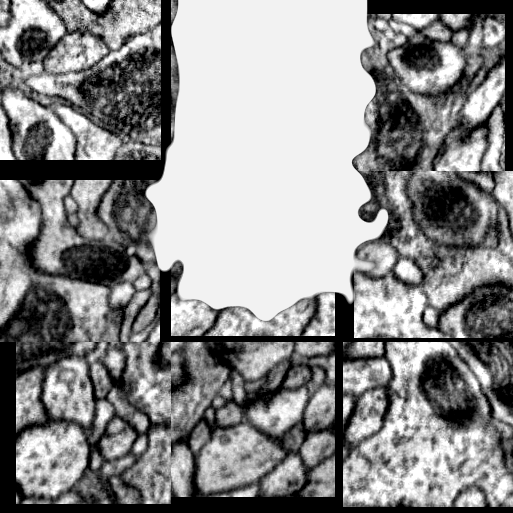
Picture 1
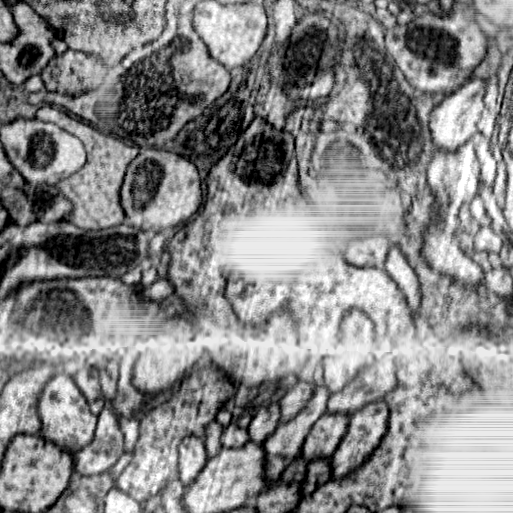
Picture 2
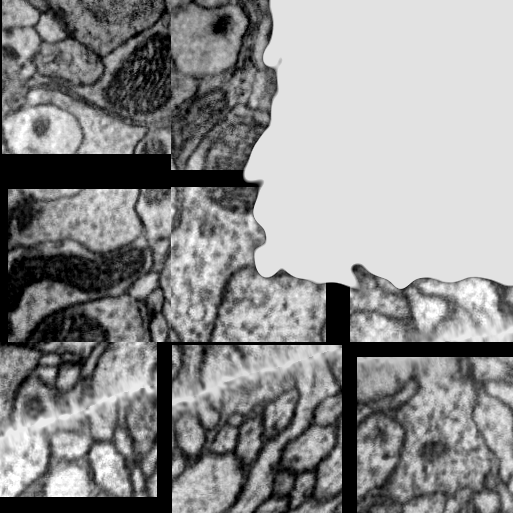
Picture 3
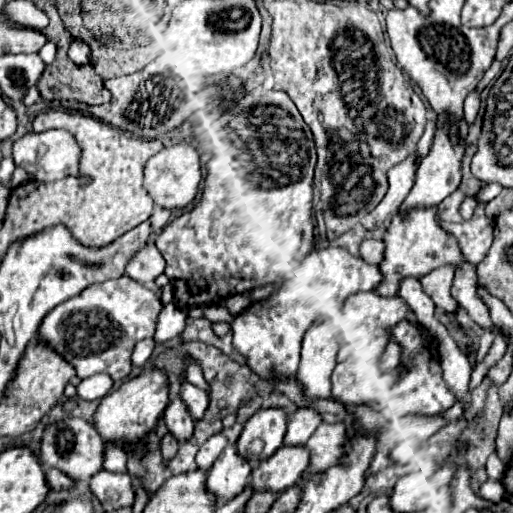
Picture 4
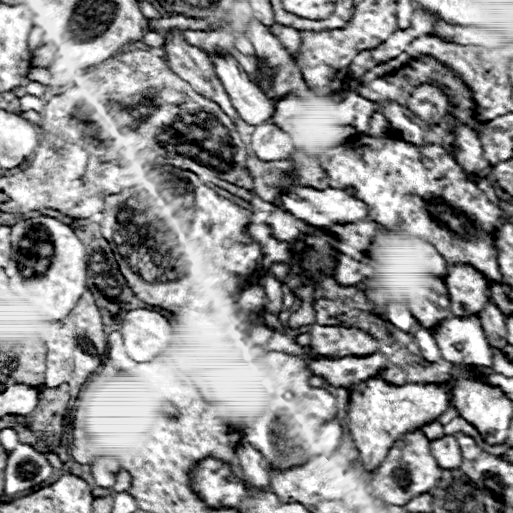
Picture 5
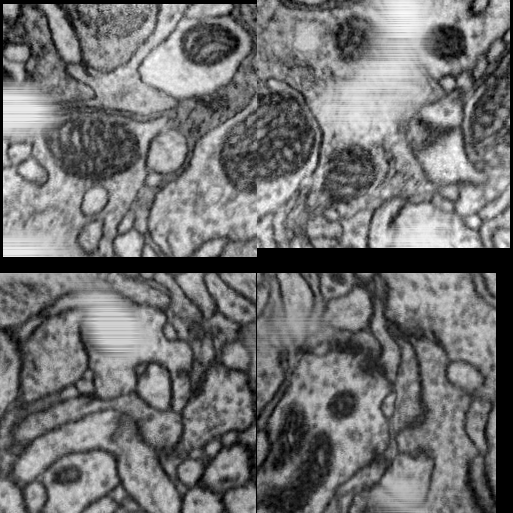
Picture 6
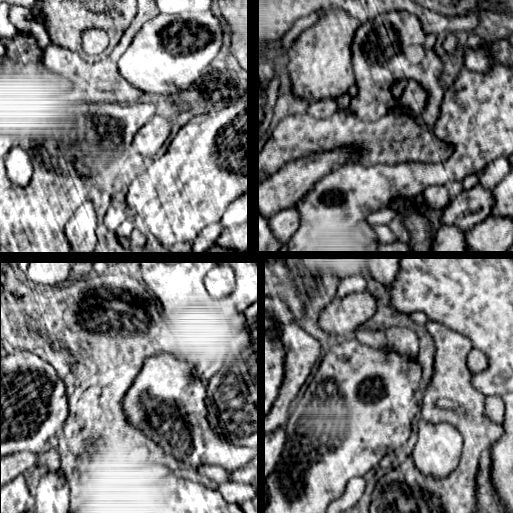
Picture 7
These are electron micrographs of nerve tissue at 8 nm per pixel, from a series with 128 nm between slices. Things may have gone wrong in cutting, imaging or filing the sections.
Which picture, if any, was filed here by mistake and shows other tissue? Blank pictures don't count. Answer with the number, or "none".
none

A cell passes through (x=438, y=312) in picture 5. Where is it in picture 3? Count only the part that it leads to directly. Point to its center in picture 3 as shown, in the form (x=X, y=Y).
(x=277, y=417)

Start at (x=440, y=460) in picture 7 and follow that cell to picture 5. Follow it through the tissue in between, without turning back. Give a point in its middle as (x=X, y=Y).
(x=500, y=136)

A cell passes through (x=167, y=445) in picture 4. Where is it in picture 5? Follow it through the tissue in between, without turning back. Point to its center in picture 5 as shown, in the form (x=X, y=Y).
(x=391, y=373)

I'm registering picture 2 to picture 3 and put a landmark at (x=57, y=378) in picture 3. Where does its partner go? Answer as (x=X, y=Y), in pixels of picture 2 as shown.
(x=87, y=391)

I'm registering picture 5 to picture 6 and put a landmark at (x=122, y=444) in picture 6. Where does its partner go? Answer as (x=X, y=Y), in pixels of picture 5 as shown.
(x=391, y=415)

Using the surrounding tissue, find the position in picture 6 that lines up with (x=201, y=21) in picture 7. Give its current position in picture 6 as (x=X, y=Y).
(x=213, y=30)

